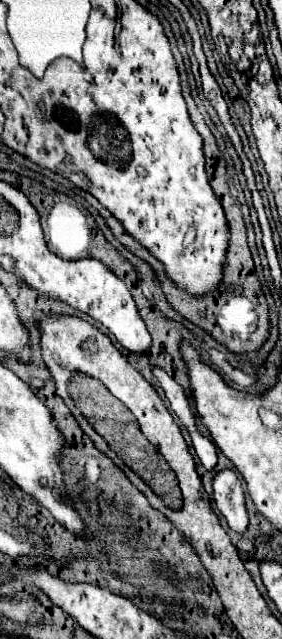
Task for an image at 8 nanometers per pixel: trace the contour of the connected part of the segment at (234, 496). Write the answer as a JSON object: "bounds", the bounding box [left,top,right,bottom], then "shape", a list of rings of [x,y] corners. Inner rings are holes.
{"bounds":[213,474,247,534],"shape":[[[219,474],[213,478],[213,498],[231,530],[243,534],[247,528],[247,510],[243,486],[237,474]]]}

